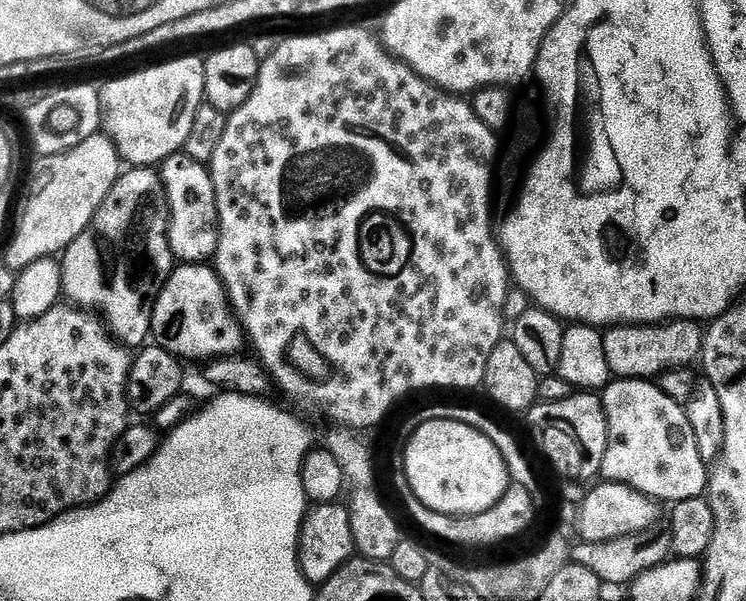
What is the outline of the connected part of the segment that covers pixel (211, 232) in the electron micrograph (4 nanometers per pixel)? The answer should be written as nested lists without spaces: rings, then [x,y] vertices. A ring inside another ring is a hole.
[[[183,154],[168,157],[162,165],[164,189],[168,191],[168,241],[180,262],[208,262],[215,257],[220,240],[220,219],[211,171]]]

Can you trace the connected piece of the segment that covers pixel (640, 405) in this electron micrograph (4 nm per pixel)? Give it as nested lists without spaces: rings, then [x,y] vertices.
[[[613,379],[603,389],[602,399],[608,423],[608,445],[602,458],[600,476],[607,483],[625,484],[657,502],[668,500],[669,505],[705,495],[710,468],[704,463],[702,454],[698,454],[698,441],[694,439],[694,430],[690,430],[685,405],[668,397],[661,385],[652,380]]]

